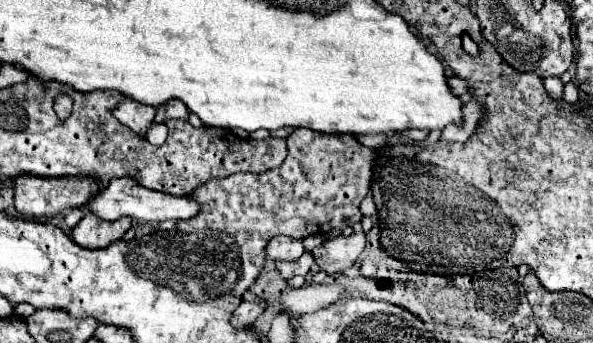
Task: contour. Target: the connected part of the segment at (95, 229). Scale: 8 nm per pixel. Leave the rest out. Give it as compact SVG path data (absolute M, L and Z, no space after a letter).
M84 214L84 218L78 222L78 226L72 230L70 238L78 242L78 246L96 250L106 248L112 242L120 240L132 226L132 218L120 218L114 222L102 222L94 214Z

